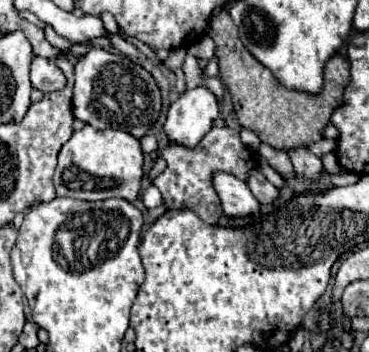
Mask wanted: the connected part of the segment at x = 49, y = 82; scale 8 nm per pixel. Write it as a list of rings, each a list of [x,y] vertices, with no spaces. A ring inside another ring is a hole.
[[[35,57],[31,63],[31,83],[35,89],[39,89],[43,93],[51,93],[51,91],[63,89],[67,81],[53,59]]]

